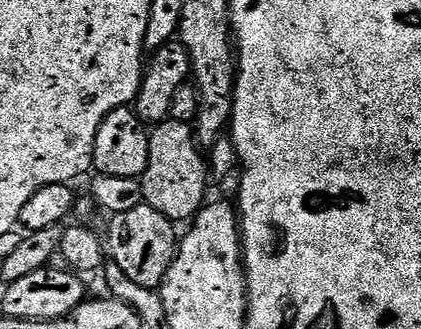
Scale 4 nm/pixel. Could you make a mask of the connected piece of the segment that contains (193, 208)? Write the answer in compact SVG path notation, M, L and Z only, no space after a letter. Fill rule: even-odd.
M167 120L150 130L148 168L142 173L140 181L143 203L156 208L156 212L168 216L175 224L193 219L202 209L207 201L206 182L209 183L211 177L207 155L194 141L191 123Z

